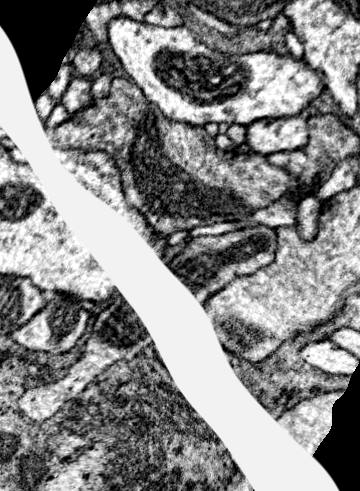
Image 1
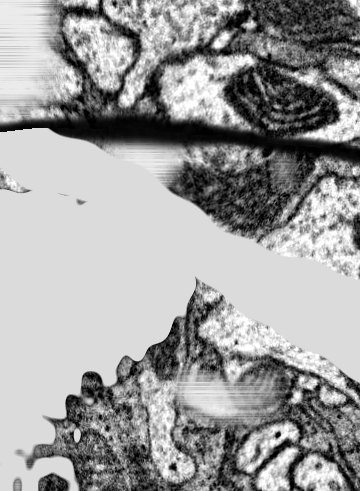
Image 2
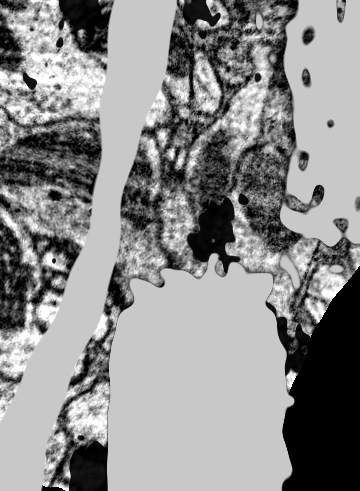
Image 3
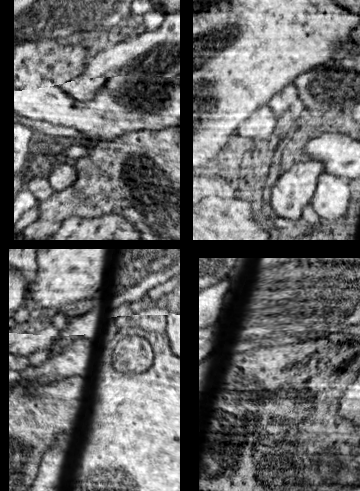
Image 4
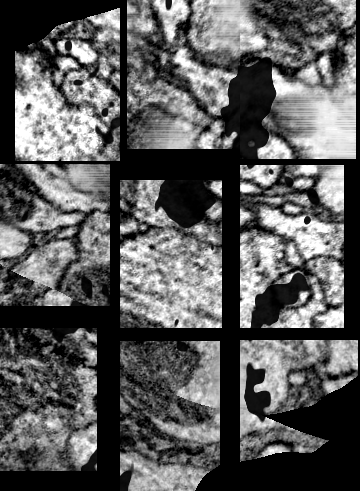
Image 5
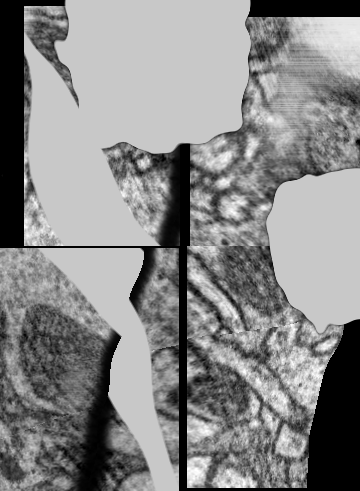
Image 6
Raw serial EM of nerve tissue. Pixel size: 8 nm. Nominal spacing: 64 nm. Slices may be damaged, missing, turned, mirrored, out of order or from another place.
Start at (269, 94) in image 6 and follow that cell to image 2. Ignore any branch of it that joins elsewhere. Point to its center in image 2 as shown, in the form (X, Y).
(223, 39)

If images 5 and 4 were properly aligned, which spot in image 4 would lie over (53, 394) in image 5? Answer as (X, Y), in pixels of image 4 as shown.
(288, 416)

